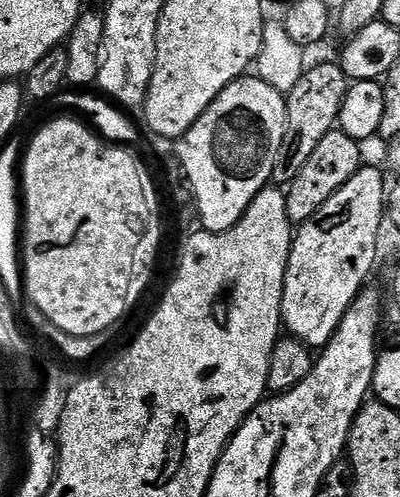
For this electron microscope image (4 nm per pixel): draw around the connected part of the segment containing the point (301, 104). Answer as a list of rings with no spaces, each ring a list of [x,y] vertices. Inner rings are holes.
[[[327,61],[324,65],[313,64],[307,67],[297,85],[288,91],[287,118],[285,119],[285,139],[281,139],[281,151],[277,151],[277,160],[273,163],[273,175],[271,181],[276,186],[286,187],[293,179],[297,179],[297,174],[301,167],[309,160],[309,155],[313,155],[313,150],[329,131],[336,128],[341,111],[341,103],[347,94],[349,79],[345,75],[342,64]]]

